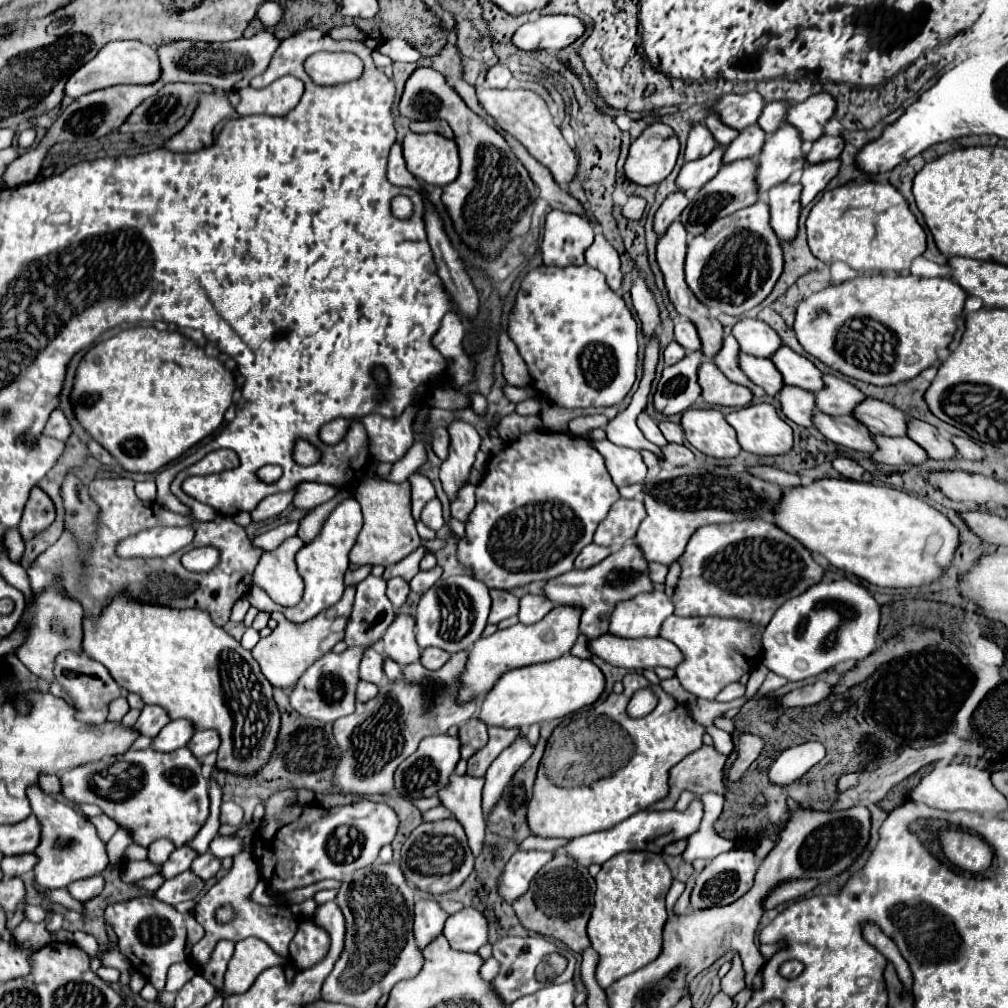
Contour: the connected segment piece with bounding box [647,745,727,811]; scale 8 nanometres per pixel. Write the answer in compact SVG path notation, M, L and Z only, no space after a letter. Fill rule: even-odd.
M703 745L701 749L689 753L669 771L667 799L653 803L653 807L647 809L653 811L673 809L675 801L683 791L691 791L693 795L703 795L705 791L715 791L719 795L725 795L725 783L723 783L725 759L727 757L721 755L713 745Z

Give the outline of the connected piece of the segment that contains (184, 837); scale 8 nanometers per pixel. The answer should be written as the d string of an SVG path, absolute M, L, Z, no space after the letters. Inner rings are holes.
M187 747L171 753L129 749L123 755L65 771L59 777L67 801L97 805L119 827L129 831L133 843L145 849L157 839L169 839L175 847L185 845L209 815L209 783L201 775L201 763Z

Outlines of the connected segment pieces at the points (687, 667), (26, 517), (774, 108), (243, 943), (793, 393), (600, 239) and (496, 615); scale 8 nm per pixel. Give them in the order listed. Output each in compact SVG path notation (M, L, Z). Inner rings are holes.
M671 615L661 629L661 637L675 643L685 655L685 661L675 671L681 687L701 699L715 699L727 683L739 681L745 671L751 671L761 655L761 633L763 627L753 627L737 619L677 615Z
M35 487L31 491L31 497L25 505L23 519L19 523L19 531L21 531L23 539L29 541L31 537L35 537L43 529L47 529L53 523L53 519L55 519L55 507L53 507L51 499L39 487Z
M767 103L761 111L761 117L757 119L757 125L767 133L771 135L773 131L777 131L777 127L783 123L785 119L785 113L787 113L787 105L785 103Z
M248 937L235 944L224 975L223 994L241 994L247 991L257 976L272 966L285 965L281 955L273 953L269 945L256 937ZM259 965L259 967L257 967Z
M783 385L783 389L777 393L777 399L781 403L781 411L787 419L791 419L797 425L803 427L811 427L811 415L817 413L815 407L815 399L813 393L801 389L801 387L787 387Z
M595 233L595 241L585 249L585 263L599 269L611 289L621 287L621 269L619 269L619 253L605 239L603 233Z
M493 589L491 601L493 601L493 605L491 605L491 613L489 613L489 623L497 625L501 619L517 615L517 611L519 611L519 599L509 591Z

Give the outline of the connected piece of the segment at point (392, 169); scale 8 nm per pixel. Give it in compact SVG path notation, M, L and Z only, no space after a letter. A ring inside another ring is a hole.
M395 143L391 147L391 153L389 153L389 161L387 161L387 179L393 183L393 185L405 185L405 187L415 187L421 191L417 179L407 171L405 167L405 159L401 155L401 145Z

